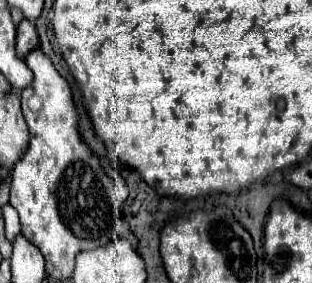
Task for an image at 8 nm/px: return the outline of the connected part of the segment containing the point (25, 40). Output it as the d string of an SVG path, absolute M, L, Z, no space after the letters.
M22 20L18 24L18 32L16 32L16 56L24 58L34 48L38 48L36 28L28 20Z

